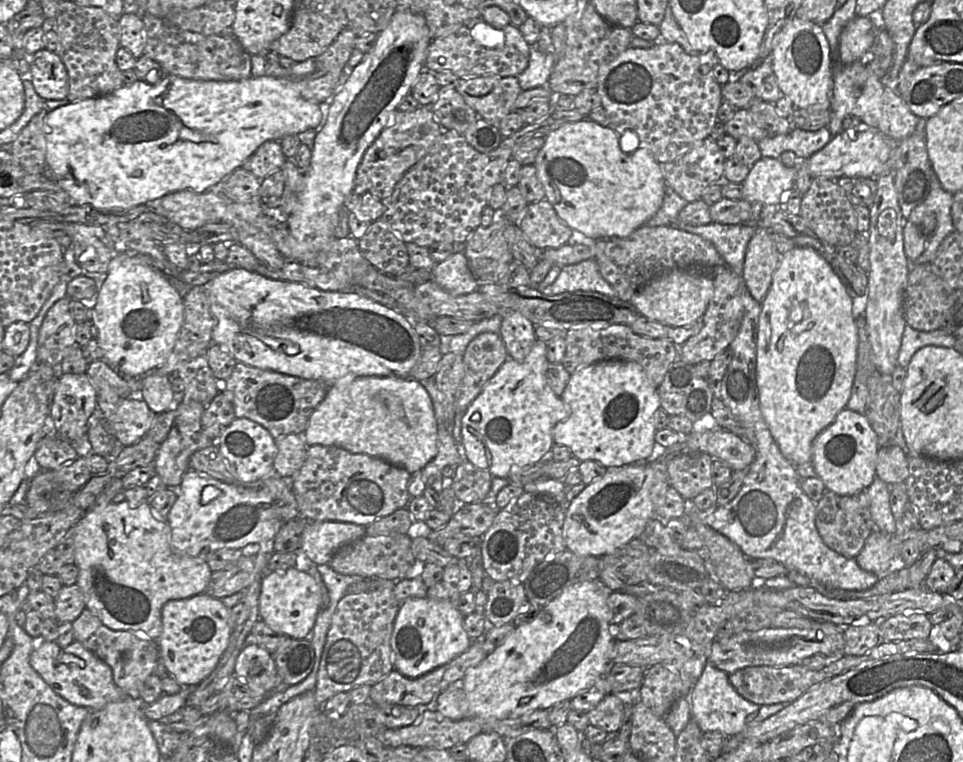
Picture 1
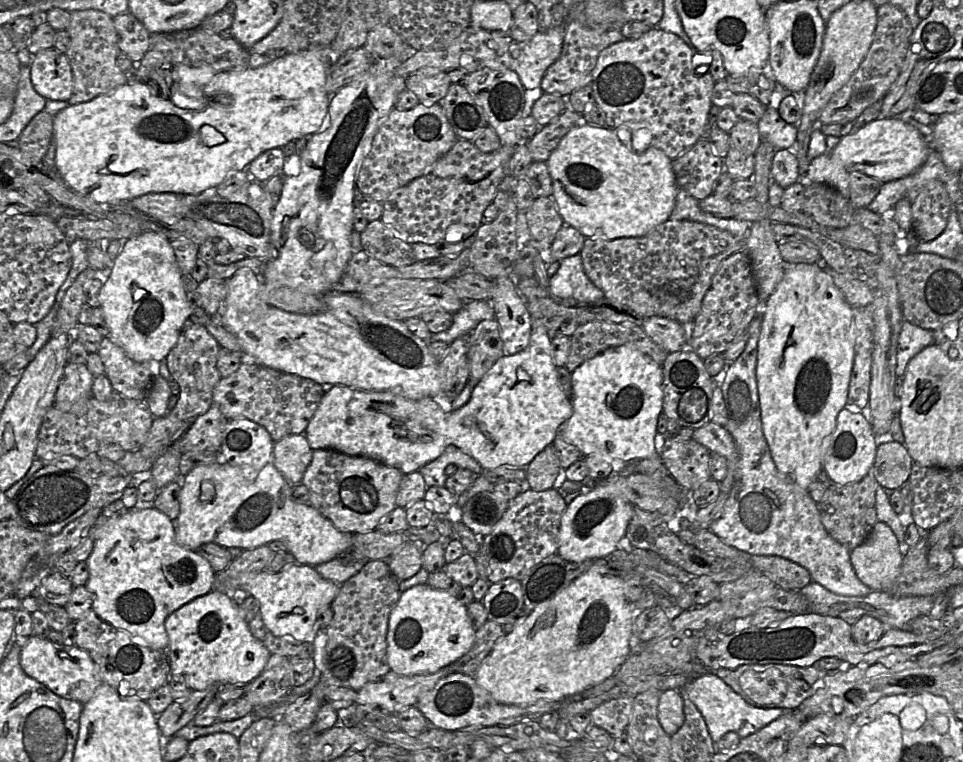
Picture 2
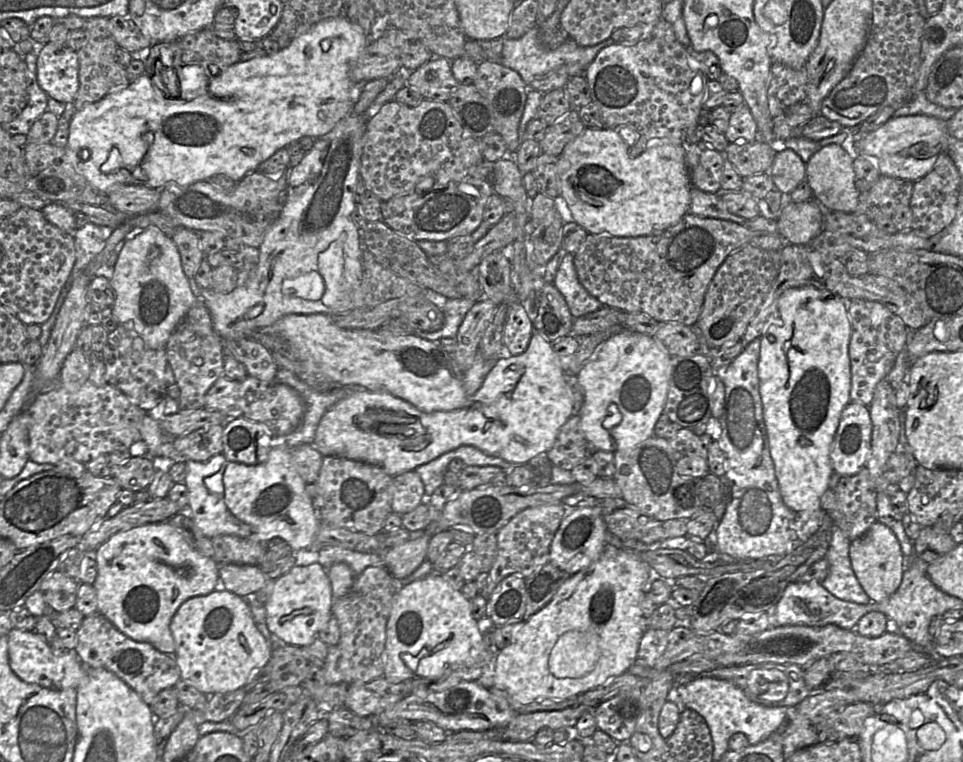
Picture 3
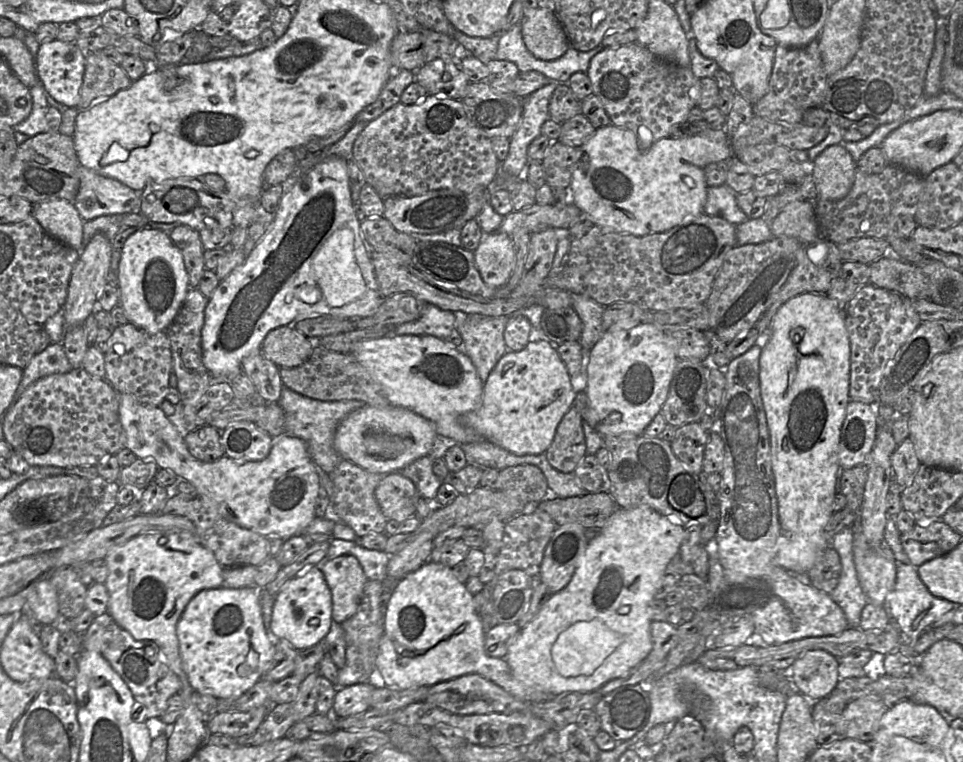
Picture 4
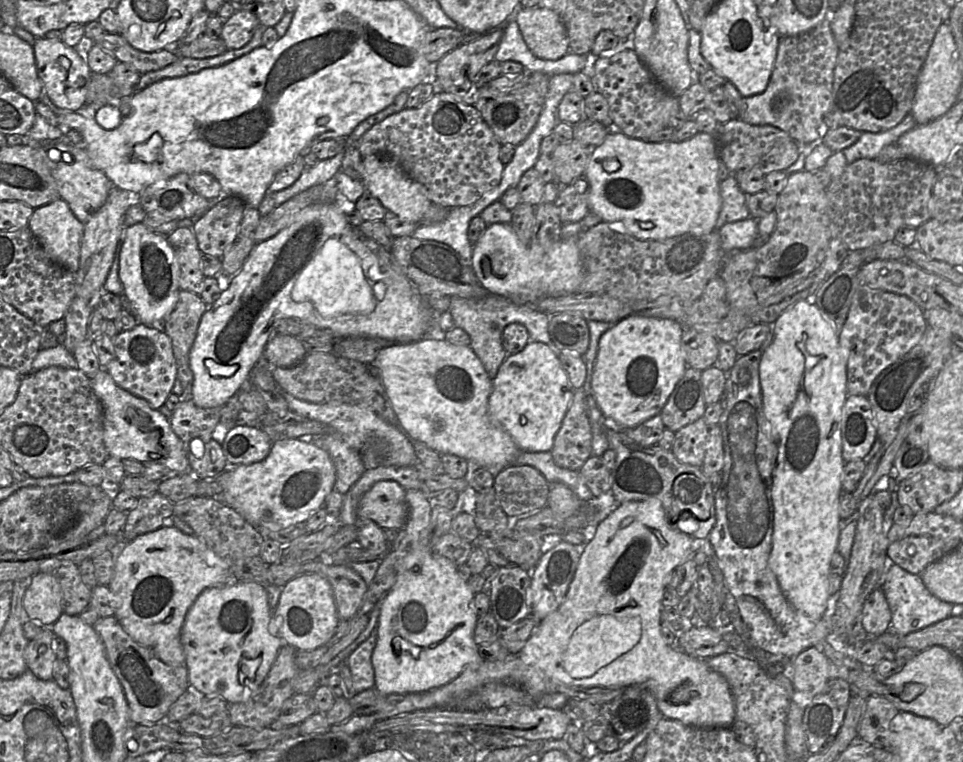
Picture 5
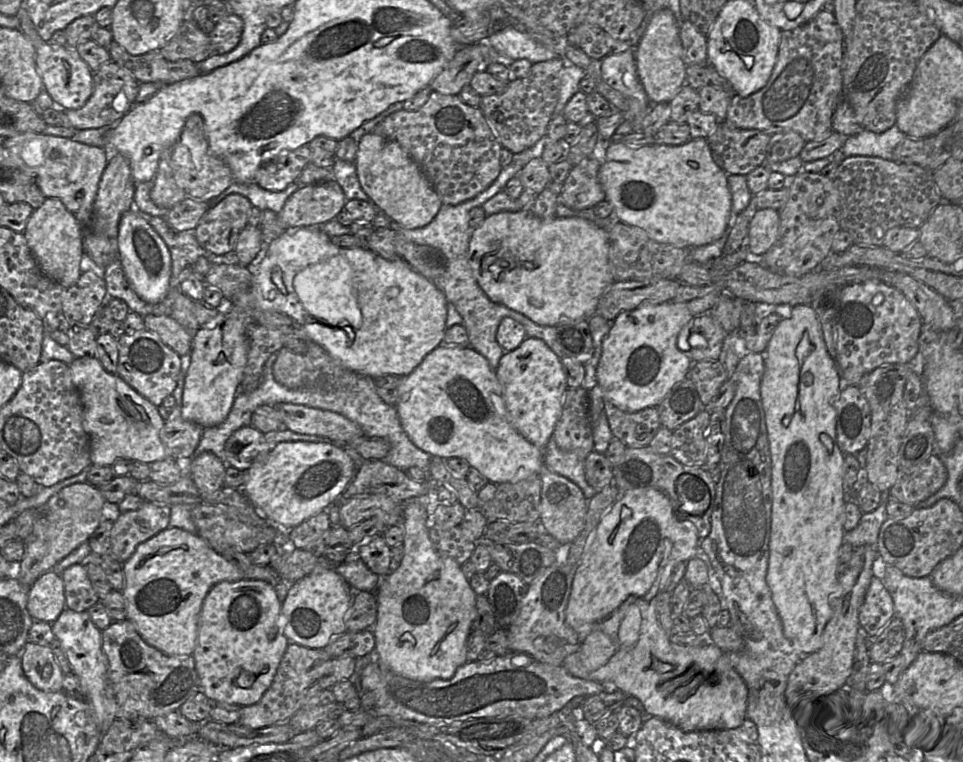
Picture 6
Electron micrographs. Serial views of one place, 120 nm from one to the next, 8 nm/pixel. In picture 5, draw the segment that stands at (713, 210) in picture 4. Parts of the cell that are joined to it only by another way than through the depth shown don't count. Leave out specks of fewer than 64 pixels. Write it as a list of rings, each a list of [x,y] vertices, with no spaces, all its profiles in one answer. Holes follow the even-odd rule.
[[[729,175],[720,182],[722,206],[716,222],[715,230],[727,223],[740,221],[750,216],[747,207],[747,195],[740,189],[734,175]]]

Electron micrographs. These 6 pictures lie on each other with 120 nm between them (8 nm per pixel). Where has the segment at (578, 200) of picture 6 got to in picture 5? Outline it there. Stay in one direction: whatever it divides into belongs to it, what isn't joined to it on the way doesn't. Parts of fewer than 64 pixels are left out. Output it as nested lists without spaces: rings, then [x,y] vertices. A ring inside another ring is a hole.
[[[586,174],[581,175],[559,193],[554,201],[560,210],[562,223],[580,222],[589,212],[590,183]]]

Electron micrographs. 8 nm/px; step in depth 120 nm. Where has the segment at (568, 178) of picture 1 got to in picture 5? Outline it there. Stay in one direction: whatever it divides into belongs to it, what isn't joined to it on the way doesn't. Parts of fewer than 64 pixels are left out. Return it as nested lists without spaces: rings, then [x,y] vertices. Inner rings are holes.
[[[614,122],[608,127],[610,129],[609,134],[605,138],[604,142],[595,147],[592,151],[585,171],[590,183],[590,210],[594,210],[605,222],[611,222],[614,223],[614,225],[623,225],[626,228],[626,233],[641,240],[665,240],[688,232],[694,234],[708,234],[715,230],[716,222],[722,206],[722,197],[720,194],[720,180],[718,177],[720,157],[718,153],[717,140],[714,134],[698,132],[692,138],[682,142],[666,141],[652,143],[625,135],[616,128]]]

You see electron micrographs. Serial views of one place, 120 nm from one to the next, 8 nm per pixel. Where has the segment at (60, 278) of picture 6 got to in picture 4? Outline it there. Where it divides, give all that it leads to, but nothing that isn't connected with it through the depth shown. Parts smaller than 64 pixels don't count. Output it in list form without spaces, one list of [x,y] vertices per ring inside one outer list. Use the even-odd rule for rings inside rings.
[[[55,199],[36,203],[32,215],[46,233],[81,252],[84,220],[73,202]]]

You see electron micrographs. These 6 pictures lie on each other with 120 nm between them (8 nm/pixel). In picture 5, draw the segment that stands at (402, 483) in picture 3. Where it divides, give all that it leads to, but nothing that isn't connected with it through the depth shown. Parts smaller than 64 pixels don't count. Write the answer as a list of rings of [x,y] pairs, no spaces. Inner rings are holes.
[[[395,480],[375,483],[359,501],[357,519],[372,520],[381,528],[403,528],[409,516],[406,490]]]

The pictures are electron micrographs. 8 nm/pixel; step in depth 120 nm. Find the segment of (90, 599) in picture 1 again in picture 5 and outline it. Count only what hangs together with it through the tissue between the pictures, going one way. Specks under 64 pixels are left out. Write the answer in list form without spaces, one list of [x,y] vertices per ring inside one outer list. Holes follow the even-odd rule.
[[[163,526],[159,529],[145,533],[136,537],[129,542],[123,542],[122,546],[118,549],[115,557],[114,575],[108,585],[110,590],[118,598],[118,608],[116,609],[115,616],[124,628],[124,630],[139,644],[149,648],[154,656],[159,660],[171,666],[186,665],[186,658],[184,648],[181,642],[181,630],[187,616],[187,613],[197,597],[206,589],[212,586],[226,585],[234,582],[231,574],[231,566],[225,561],[220,559],[214,554],[212,550],[195,534],[188,535],[174,526]]]

